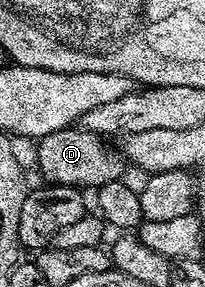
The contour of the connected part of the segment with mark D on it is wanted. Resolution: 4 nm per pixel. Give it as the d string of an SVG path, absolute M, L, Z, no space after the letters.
M69 128L50 132L35 143L36 166L45 183L54 186L74 186L95 188L102 184L120 181L120 173L126 165L119 149L107 150L105 139L99 134L91 134L83 128Z

